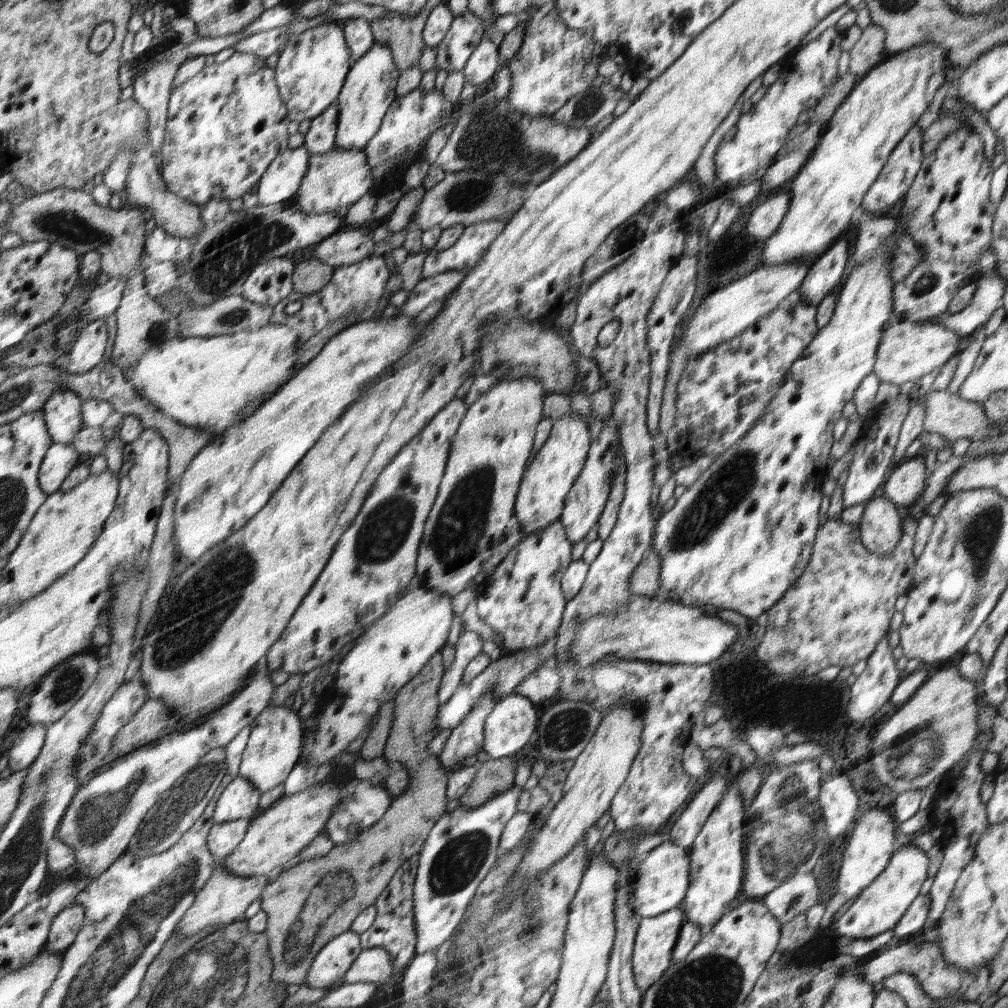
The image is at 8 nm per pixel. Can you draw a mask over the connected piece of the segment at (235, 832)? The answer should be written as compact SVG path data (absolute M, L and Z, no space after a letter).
M251 819L232 820L224 824L213 824L208 832L207 848L214 854L216 865L230 855L244 838L250 826Z

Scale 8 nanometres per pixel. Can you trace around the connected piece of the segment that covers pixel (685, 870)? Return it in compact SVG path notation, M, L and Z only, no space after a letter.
M665 840L660 847L648 853L646 859L640 862L634 881L632 906L636 915L650 918L676 908L682 902L689 885L690 859L682 846L676 846L670 840Z

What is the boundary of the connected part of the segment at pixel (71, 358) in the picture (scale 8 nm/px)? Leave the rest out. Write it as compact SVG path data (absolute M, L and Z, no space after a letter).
M106 318L96 320L82 329L72 352L68 355L65 370L72 376L86 374L102 360L108 344Z

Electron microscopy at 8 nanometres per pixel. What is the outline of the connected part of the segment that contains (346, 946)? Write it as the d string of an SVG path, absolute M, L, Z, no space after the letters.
M347 931L336 936L315 956L302 983L310 988L337 986L344 982L347 971L363 949L362 936L356 932Z

